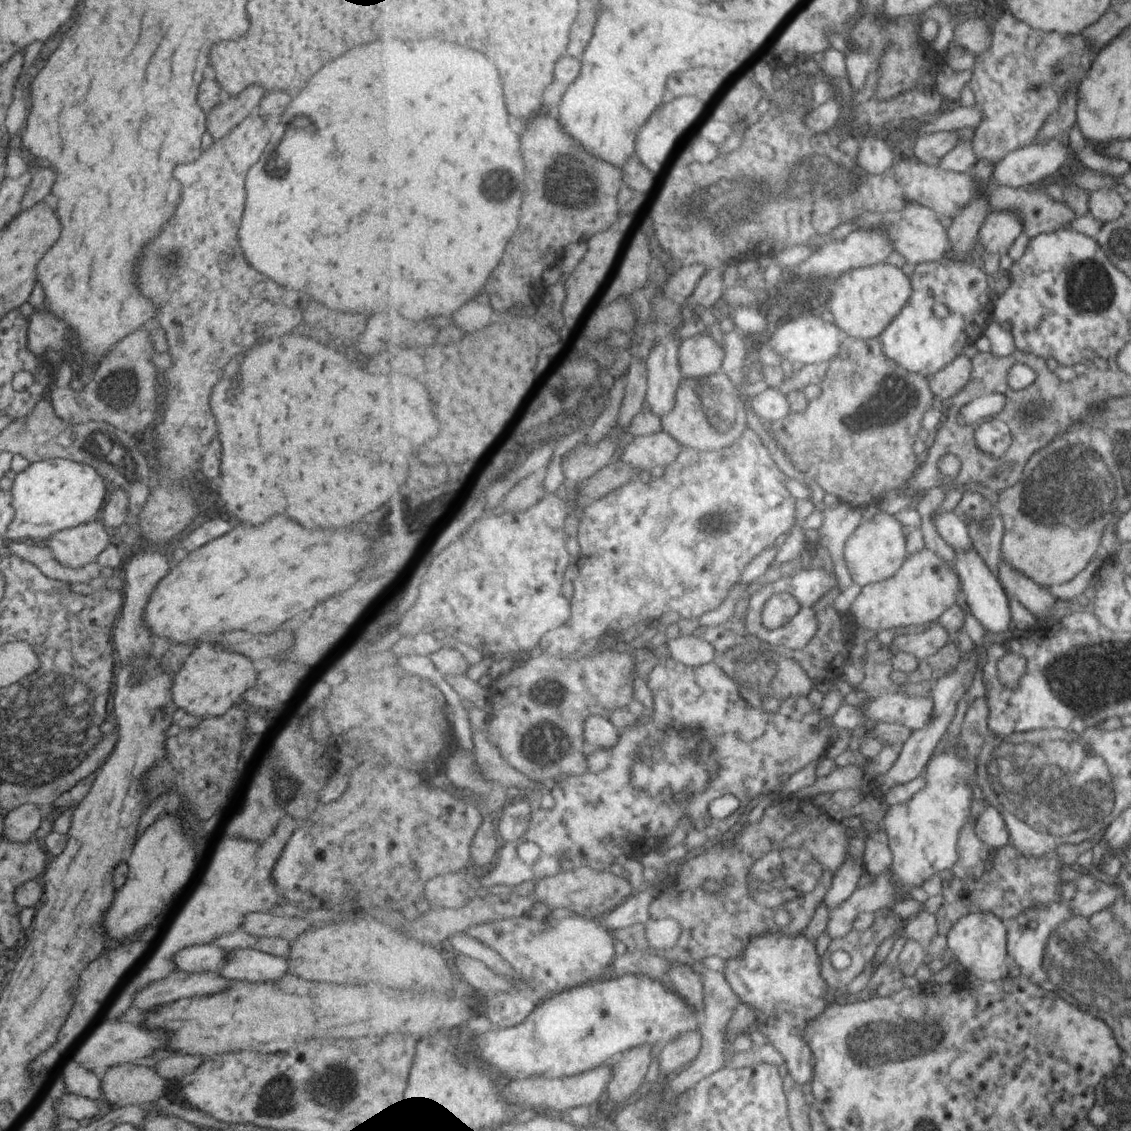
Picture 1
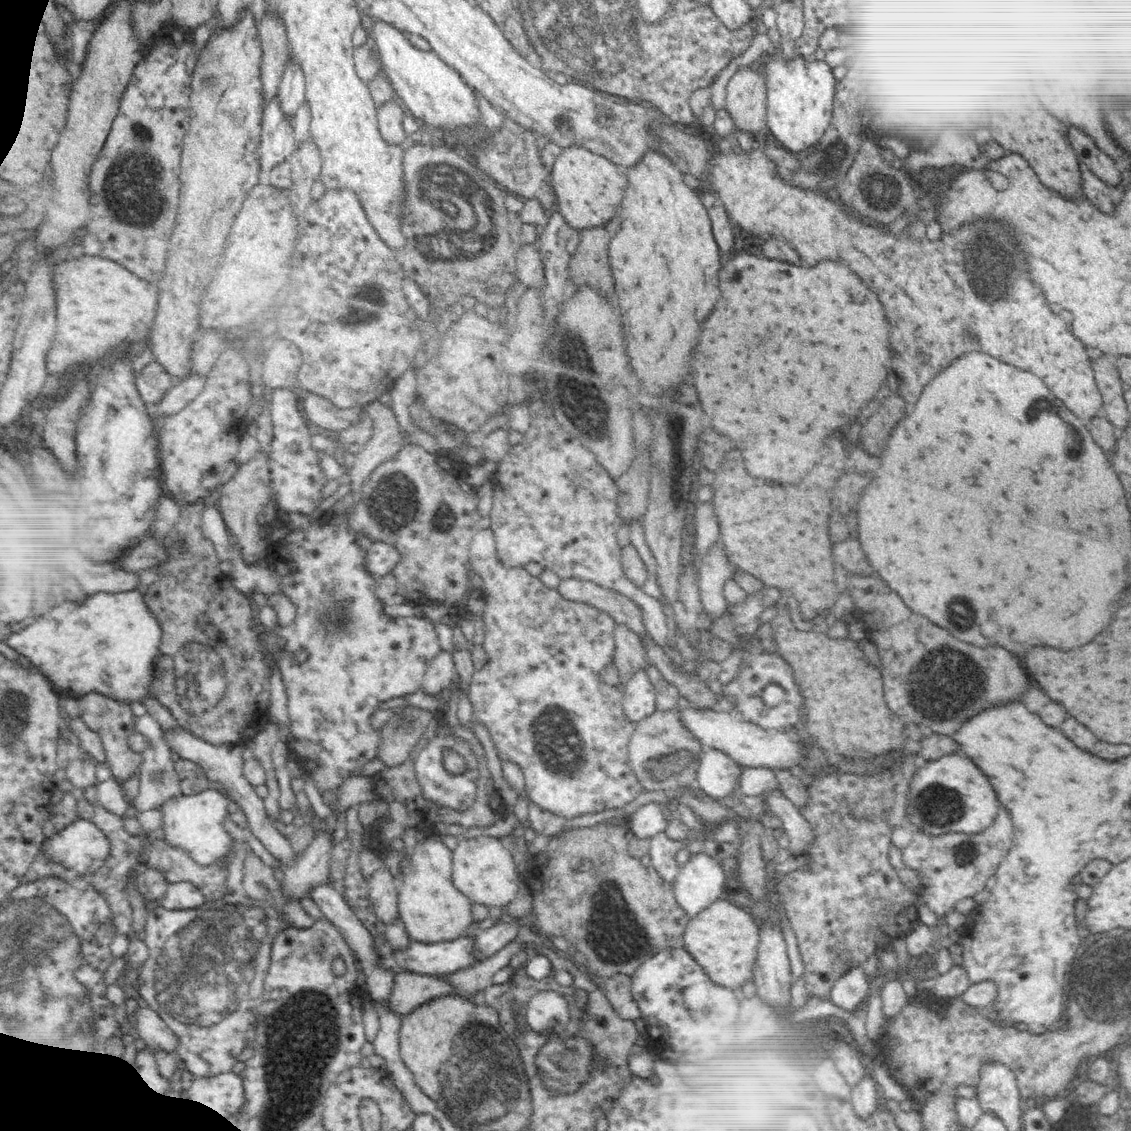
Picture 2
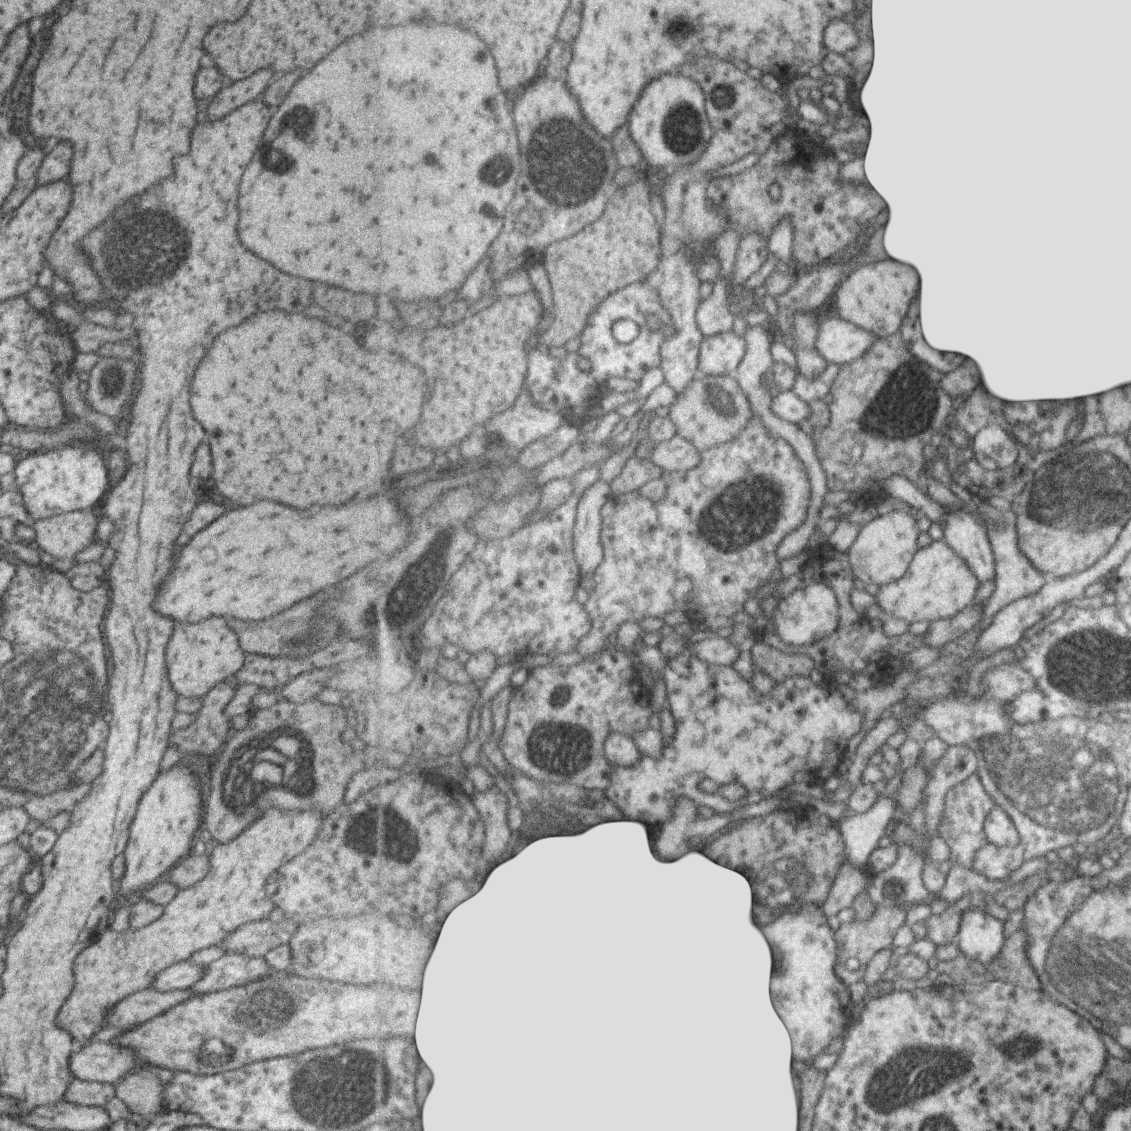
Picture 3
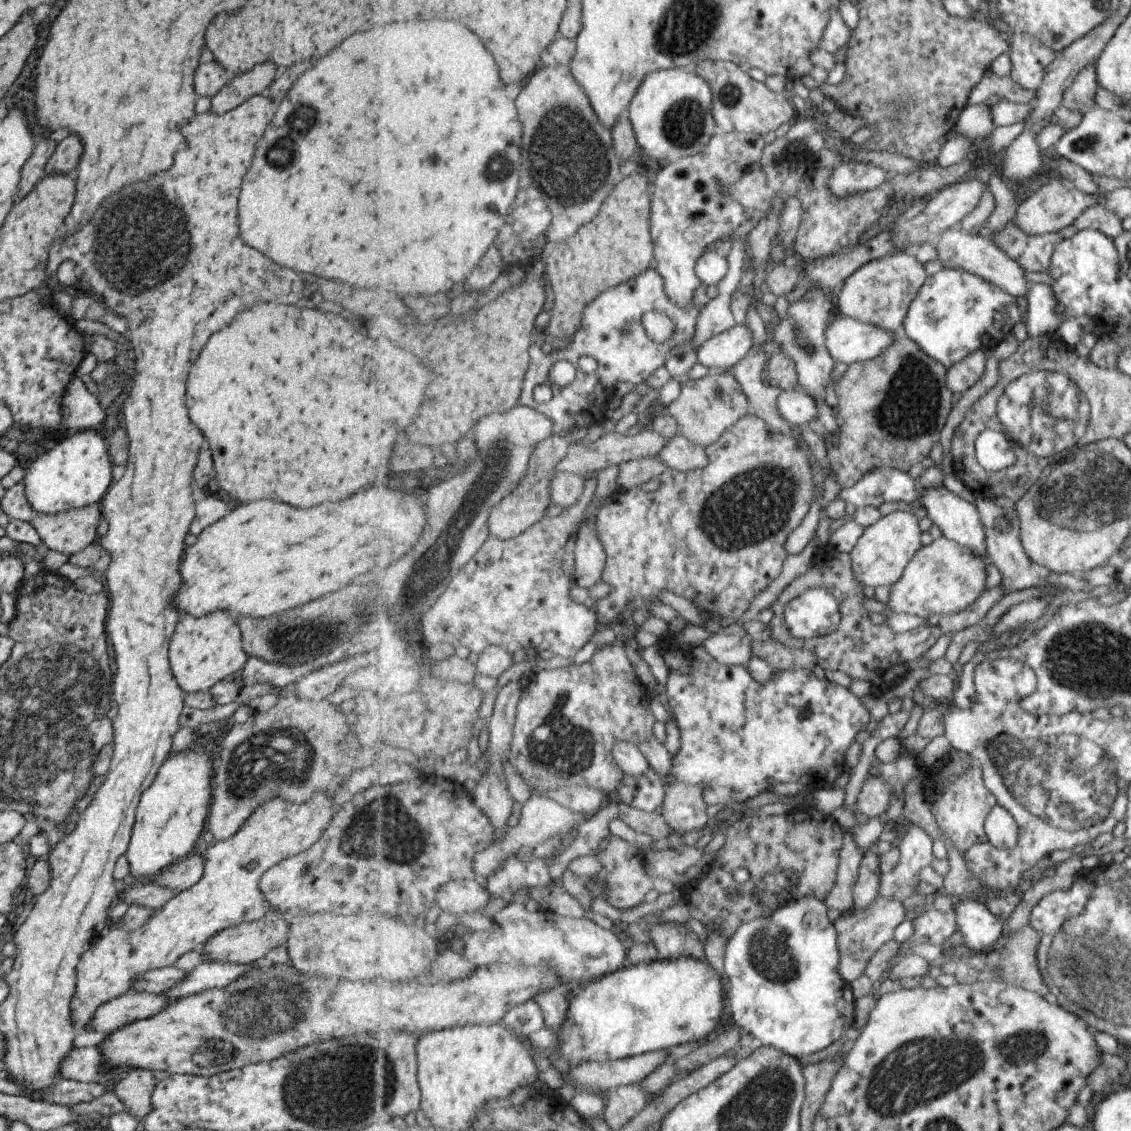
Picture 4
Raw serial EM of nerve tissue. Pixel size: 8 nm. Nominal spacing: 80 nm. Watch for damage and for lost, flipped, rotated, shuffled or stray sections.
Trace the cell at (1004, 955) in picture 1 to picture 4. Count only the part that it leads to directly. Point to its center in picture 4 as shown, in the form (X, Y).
(981, 929)

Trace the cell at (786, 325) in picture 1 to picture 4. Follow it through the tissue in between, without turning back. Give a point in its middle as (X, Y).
(853, 341)

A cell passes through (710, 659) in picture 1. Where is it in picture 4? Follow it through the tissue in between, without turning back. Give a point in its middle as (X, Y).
(730, 650)

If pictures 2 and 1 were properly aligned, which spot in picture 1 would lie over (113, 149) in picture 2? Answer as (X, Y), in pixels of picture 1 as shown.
(299, 1118)

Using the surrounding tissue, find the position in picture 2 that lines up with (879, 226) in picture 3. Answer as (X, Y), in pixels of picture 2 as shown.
(793, 968)

